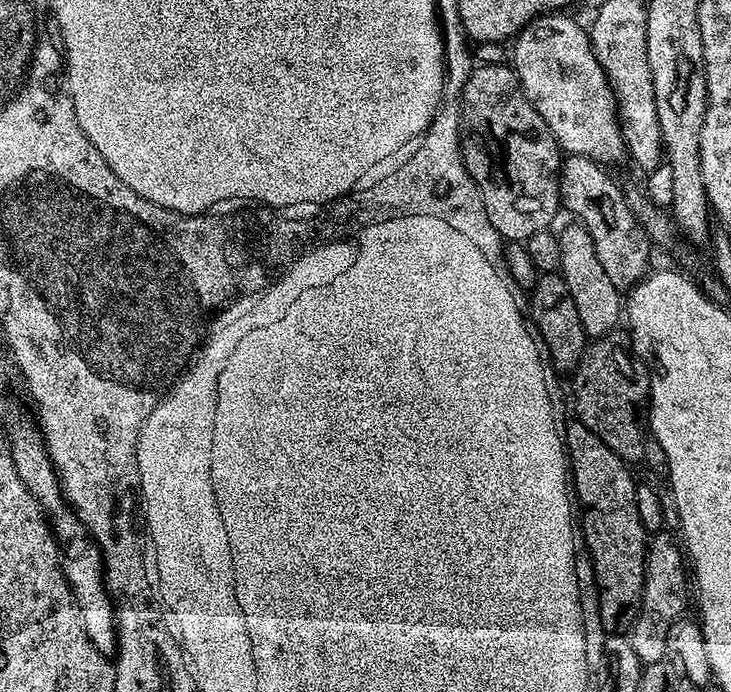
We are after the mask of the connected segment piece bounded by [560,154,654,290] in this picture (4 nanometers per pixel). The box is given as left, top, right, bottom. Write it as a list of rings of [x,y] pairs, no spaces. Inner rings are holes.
[[[571,154],[563,157],[560,166],[560,198],[565,209],[568,208],[573,212],[573,217],[578,218],[579,223],[589,232],[597,246],[598,259],[602,262],[602,267],[606,270],[607,277],[619,290],[631,290],[649,275],[650,267],[648,263],[652,260],[652,252],[654,253],[654,245],[648,239],[646,233],[642,230],[642,226],[638,222],[638,218],[634,218],[634,214],[628,205],[628,198],[625,189],[620,189],[618,185],[612,181],[612,176],[607,167],[598,164],[589,156],[574,156]]]

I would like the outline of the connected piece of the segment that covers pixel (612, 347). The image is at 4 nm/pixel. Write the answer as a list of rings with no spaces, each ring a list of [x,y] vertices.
[[[620,330],[609,332],[606,336],[599,339],[593,339],[587,345],[578,362],[576,371],[571,373],[572,380],[572,400],[576,403],[575,419],[581,420],[618,458],[622,458],[629,465],[636,466],[644,460],[644,441],[646,439],[646,428],[642,423],[642,413],[650,399],[650,369],[639,356],[636,355],[631,339],[624,336]]]

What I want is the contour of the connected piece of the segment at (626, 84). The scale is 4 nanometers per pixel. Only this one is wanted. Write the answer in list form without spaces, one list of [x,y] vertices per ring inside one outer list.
[[[646,32],[636,36],[636,44],[628,44],[628,52],[620,52],[624,44],[612,40],[612,60],[599,60],[616,93],[617,112],[620,115],[624,145],[629,157],[643,169],[643,173],[652,172],[663,163],[663,140],[658,123],[658,110],[654,101],[653,74],[646,54]]]

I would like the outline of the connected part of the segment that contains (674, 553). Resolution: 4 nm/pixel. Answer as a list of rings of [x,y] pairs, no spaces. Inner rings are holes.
[[[667,531],[655,533],[648,542],[648,557],[644,563],[644,593],[642,594],[642,606],[635,624],[630,629],[630,639],[634,646],[634,654],[638,654],[641,665],[653,664],[665,659],[670,652],[670,626],[685,615],[684,607],[688,604],[688,588],[690,592],[690,576],[684,573],[686,568],[686,556],[681,545]]]

